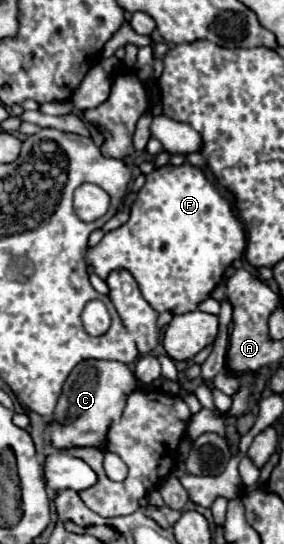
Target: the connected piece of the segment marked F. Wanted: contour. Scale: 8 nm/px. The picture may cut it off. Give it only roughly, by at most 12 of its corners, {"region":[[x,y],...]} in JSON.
{"region":[[189,163],[147,175],[129,221],[87,251],[157,313],[221,283],[247,237]]}

